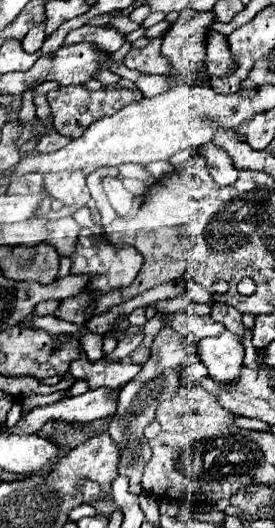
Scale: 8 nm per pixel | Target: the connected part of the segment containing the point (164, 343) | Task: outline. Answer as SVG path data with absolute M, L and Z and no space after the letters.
M163 325L159 335L151 343L151 359L143 365L143 369L135 375L135 379L131 379L121 389L121 395L119 395L119 401L117 401L117 411L115 411L115 415L113 415L111 423L109 423L107 433L121 451L117 473L125 475L131 485L141 483L143 469L151 459L149 441L145 439L143 429L155 419L155 411L159 407L159 401L173 399L177 389L181 387L181 379L179 379L181 361L187 355L187 349L189 349L191 343L193 343L193 339L183 337L183 335L175 333L171 327Z

